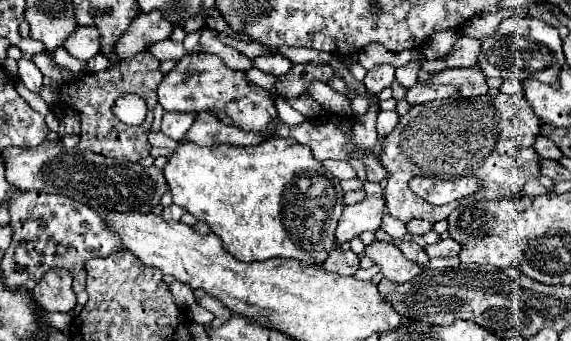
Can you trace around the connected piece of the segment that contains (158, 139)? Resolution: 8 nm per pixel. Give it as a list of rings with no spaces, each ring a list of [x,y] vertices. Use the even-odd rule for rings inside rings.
[[[150,133],[150,145],[154,145],[154,147],[168,147],[168,149],[172,149],[172,151],[178,147],[176,141],[164,137],[162,133]]]

